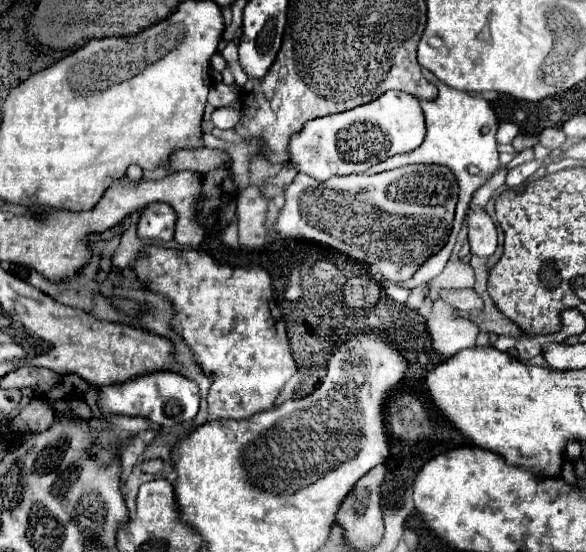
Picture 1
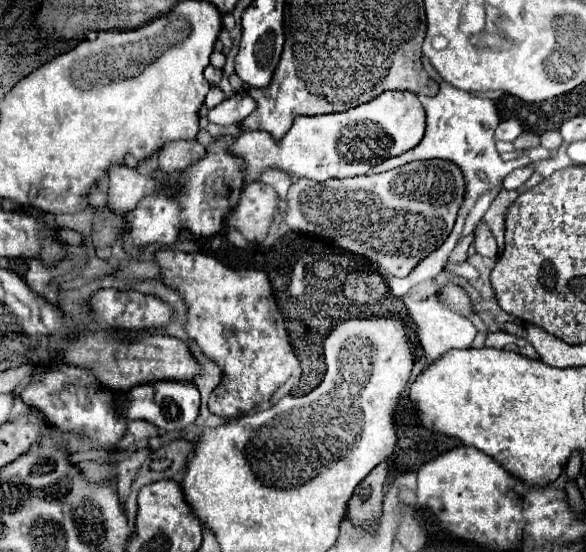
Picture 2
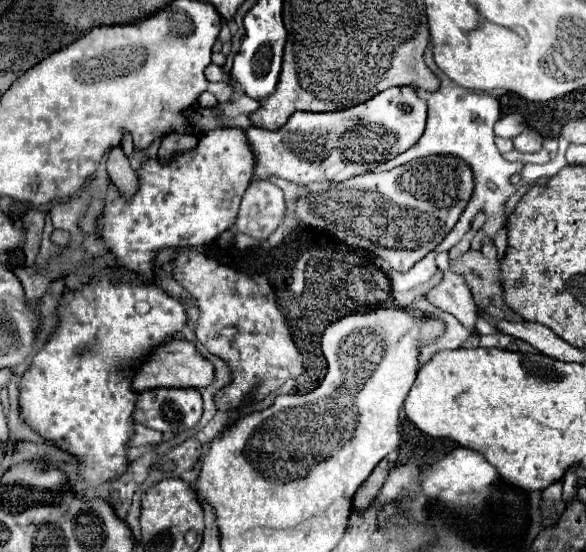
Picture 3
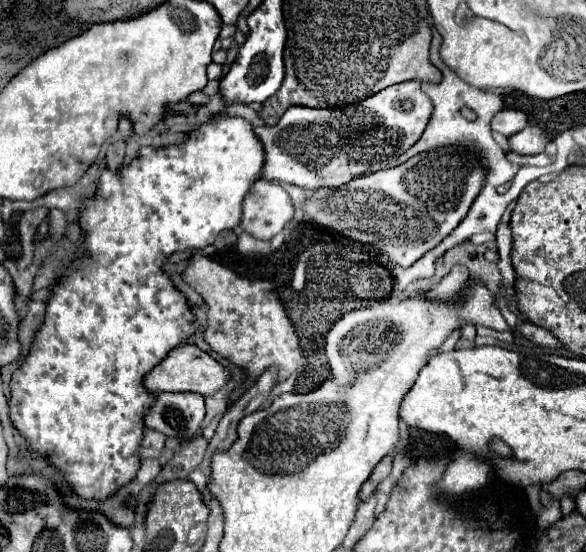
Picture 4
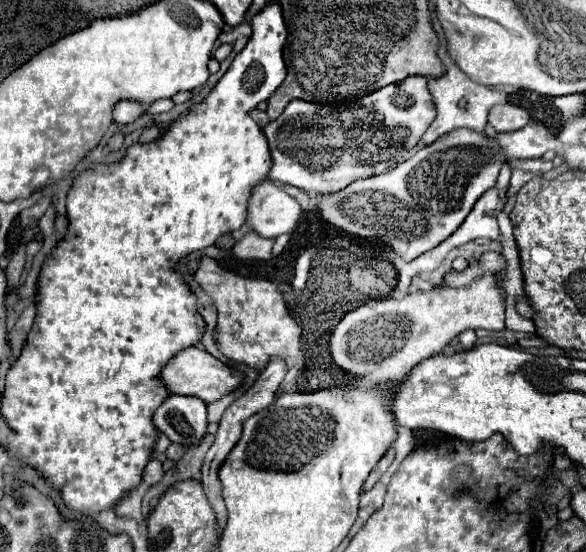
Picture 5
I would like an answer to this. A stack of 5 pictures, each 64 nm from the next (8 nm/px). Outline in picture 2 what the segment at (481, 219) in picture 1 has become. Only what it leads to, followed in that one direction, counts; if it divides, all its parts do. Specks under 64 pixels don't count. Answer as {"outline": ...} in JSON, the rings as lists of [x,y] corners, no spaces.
{"outline":[[[480,220],[474,228],[474,246],[476,252],[484,257],[496,257],[498,254],[498,246],[490,228],[484,224],[484,220]]]}

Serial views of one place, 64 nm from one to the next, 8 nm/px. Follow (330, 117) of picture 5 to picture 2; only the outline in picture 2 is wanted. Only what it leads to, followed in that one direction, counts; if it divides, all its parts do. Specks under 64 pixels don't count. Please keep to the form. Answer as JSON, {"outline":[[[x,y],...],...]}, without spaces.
{"outline":[[[388,90],[380,94],[376,100],[360,104],[352,110],[338,112],[338,114],[322,114],[322,116],[300,116],[296,124],[290,128],[290,132],[284,136],[284,140],[274,142],[272,136],[266,132],[242,132],[236,142],[230,144],[230,152],[238,156],[244,164],[244,184],[254,182],[262,170],[266,168],[278,168],[282,172],[290,172],[296,178],[310,178],[316,182],[324,182],[328,178],[350,178],[366,174],[374,164],[380,164],[386,158],[398,156],[402,152],[412,150],[420,144],[424,136],[424,108],[416,94],[412,92],[400,92],[400,90]]]}

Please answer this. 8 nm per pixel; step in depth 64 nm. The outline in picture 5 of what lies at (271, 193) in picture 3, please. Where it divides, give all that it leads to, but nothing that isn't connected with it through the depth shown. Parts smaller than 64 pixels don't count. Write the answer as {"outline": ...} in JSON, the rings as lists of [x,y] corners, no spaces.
{"outline":[[[272,180],[260,182],[248,200],[246,224],[262,238],[276,238],[298,226],[300,204]]]}

